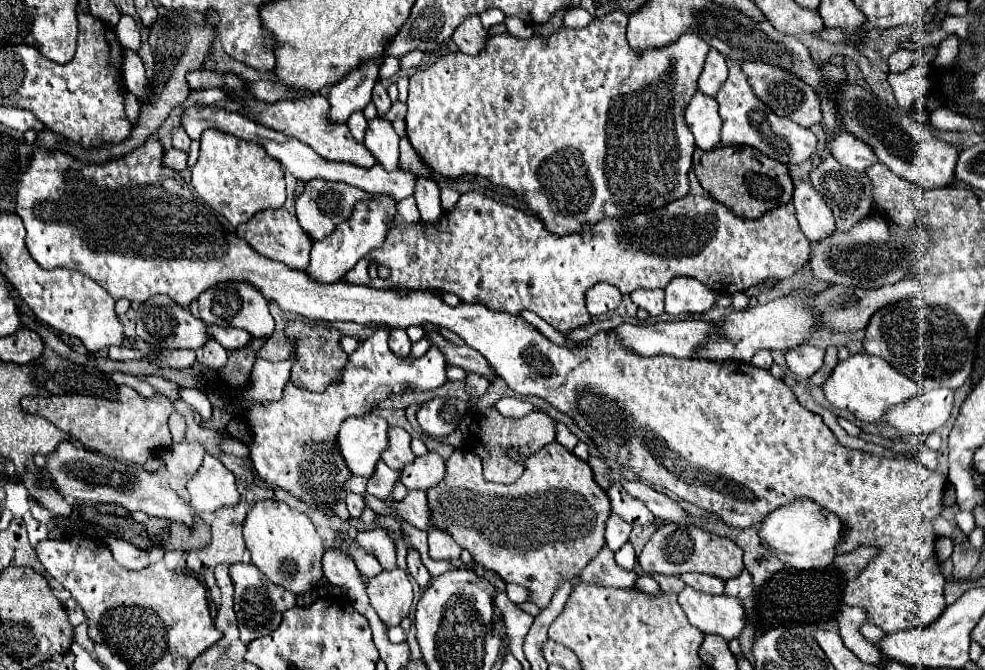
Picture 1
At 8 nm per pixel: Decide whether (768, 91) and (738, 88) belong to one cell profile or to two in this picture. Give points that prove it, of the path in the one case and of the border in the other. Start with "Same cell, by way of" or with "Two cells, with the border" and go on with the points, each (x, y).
Two cells, with the border (741, 61), (741, 71), (747, 76), (747, 81), (751, 84), (752, 92), (755, 93), (756, 98), (763, 101), (778, 116), (792, 119), (794, 122)

